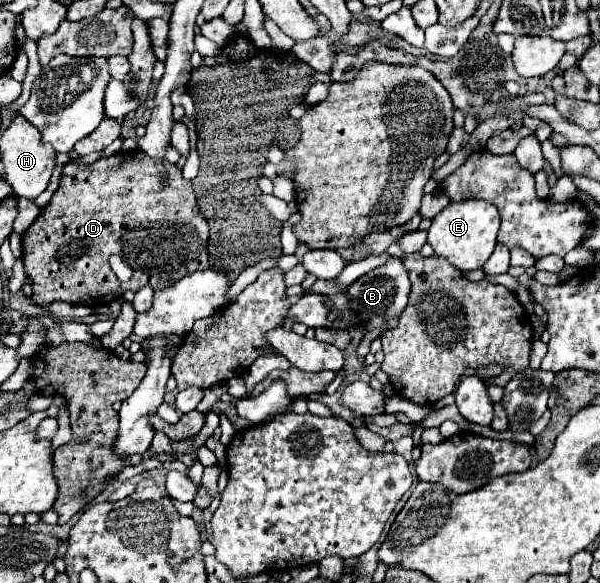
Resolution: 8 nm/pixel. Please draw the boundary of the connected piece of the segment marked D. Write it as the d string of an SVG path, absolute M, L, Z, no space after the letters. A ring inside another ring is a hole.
M140 149L118 151L110 157L100 157L90 165L68 163L50 203L22 235L22 263L34 287L30 299L38 307L66 301L96 309L122 297L128 289L138 291L146 285L164 289L194 271L208 269L208 223L198 211L192 183L182 177L176 165L166 165L166 171L168 185L162 185L162 173L158 171L156 161ZM114 253L122 255L134 269L134 277L128 283L118 281L108 265L108 257Z

